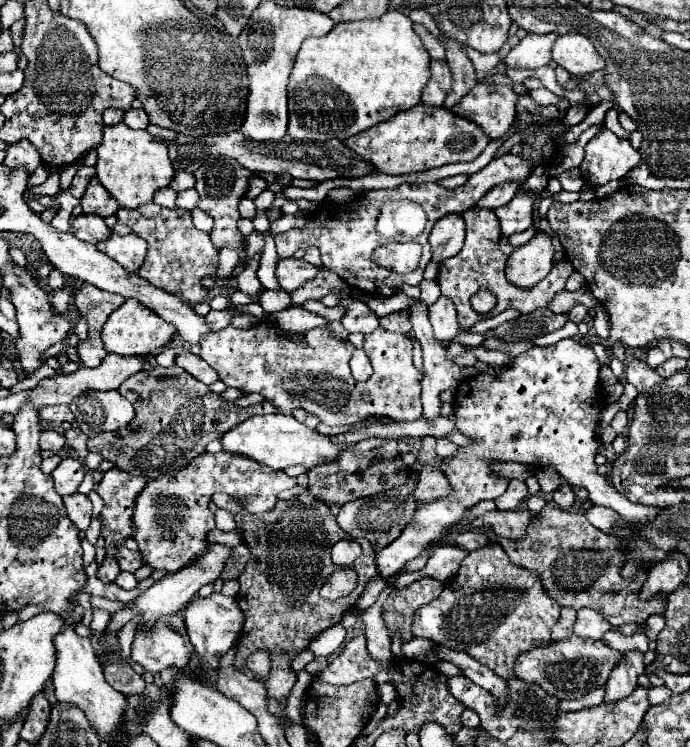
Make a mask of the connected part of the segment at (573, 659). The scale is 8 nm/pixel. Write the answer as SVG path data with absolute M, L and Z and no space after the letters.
M569 636L561 642L553 642L545 648L533 648L523 652L515 662L515 676L527 682L537 682L543 690L557 698L575 700L585 696L591 688L603 686L607 682L605 672L605 644L601 640Z

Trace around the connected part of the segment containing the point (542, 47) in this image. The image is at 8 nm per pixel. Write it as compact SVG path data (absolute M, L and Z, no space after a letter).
M527 34L515 48L509 50L507 58L503 58L505 70L535 70L551 62L551 48L555 42L555 34L535 36Z

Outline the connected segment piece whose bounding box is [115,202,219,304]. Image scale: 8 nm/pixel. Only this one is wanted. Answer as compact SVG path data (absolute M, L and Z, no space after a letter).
M149 202L141 206L141 210L119 210L115 216L119 222L131 226L131 230L137 236L145 238L149 244L145 266L141 266L141 270L137 272L139 276L165 292L181 294L181 298L189 304L207 300L209 292L201 286L201 278L217 272L219 250L213 246L209 234L193 226L191 212L179 208L165 210L163 206Z

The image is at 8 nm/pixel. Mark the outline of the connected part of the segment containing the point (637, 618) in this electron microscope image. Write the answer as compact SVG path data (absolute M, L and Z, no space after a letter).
M547 502L547 506L527 526L525 538L507 540L496 536L496 541L505 548L513 564L537 572L543 578L547 596L559 606L575 610L593 608L601 612L611 626L633 622L643 624L651 614L665 612L665 602L649 602L649 606L641 606L641 602L637 602L637 590L641 590L641 582L645 582L647 574L639 574L633 580L621 578L623 558L617 554L621 540L593 528L593 524L581 518L581 512L563 510L555 502Z

